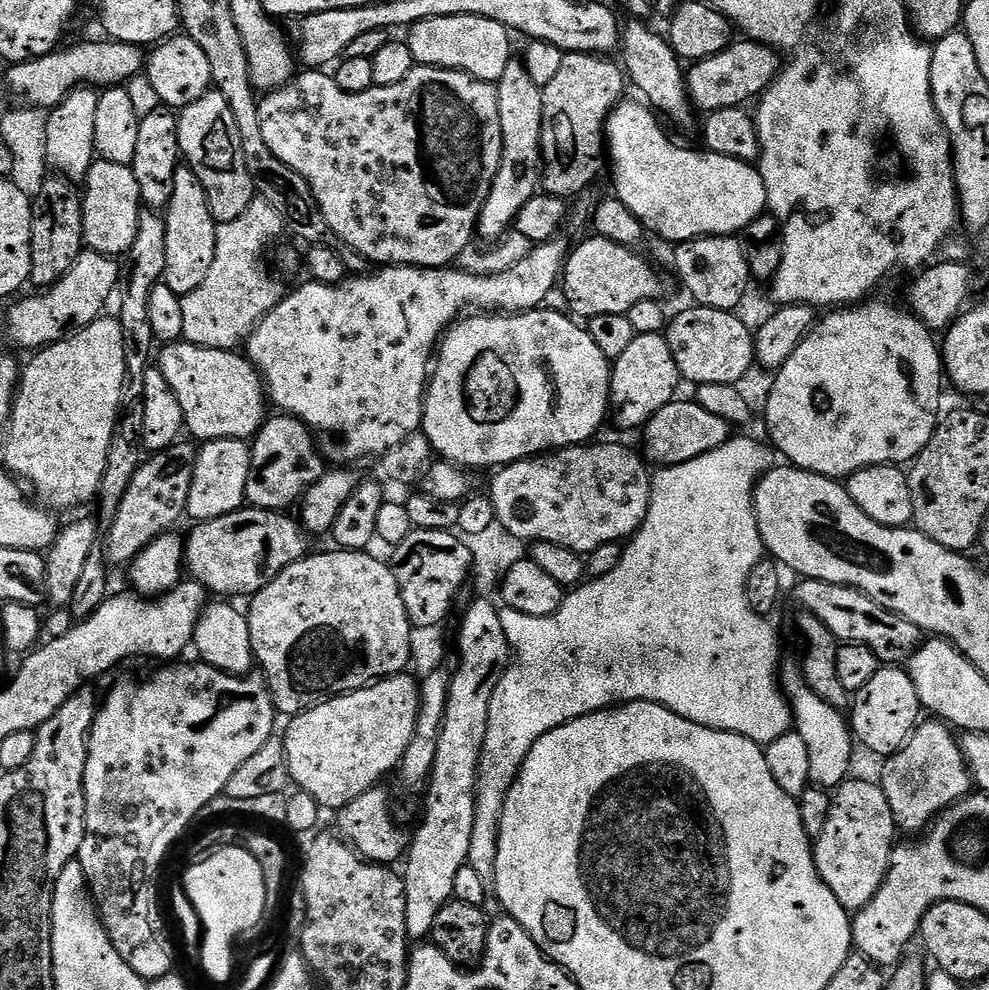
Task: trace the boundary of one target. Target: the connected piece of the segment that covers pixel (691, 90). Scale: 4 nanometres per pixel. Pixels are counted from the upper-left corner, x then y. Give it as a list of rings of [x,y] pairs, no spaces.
[[[747,38],[741,41],[741,44],[729,44],[726,50],[714,54],[714,58],[695,61],[687,69],[688,94],[693,105],[699,111],[701,108],[701,113],[747,105],[747,100],[755,101],[763,96],[773,80],[780,75],[782,60],[777,49],[768,48],[765,44],[758,44]]]

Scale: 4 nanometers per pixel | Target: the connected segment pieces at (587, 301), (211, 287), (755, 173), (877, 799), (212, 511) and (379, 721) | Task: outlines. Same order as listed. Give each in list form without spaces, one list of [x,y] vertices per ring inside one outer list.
[[[593,235],[569,253],[564,263],[562,292],[568,303],[567,311],[573,317],[591,318],[598,314],[628,315],[630,306],[647,300],[660,300],[664,284],[648,260],[643,260],[633,249],[618,242],[610,242],[604,236]]]
[[[254,198],[250,206],[234,222],[217,224],[214,266],[202,281],[202,286],[180,298],[182,302],[182,330],[184,340],[199,348],[213,348],[231,352],[239,349],[280,304],[286,288],[276,281],[268,265],[268,247],[286,229],[278,210],[270,202]]]
[[[621,102],[616,105],[615,108],[612,109],[612,113],[608,115],[608,126],[606,129],[606,160],[610,165],[610,172],[612,168],[612,188],[614,191],[615,199],[621,200],[622,203],[626,206],[626,210],[634,210],[634,214],[638,217],[638,219],[644,224],[645,229],[649,233],[652,232],[656,236],[661,236],[664,240],[669,240],[672,246],[678,244],[687,244],[689,240],[701,240],[703,236],[736,236],[737,234],[743,233],[743,230],[746,226],[750,226],[750,222],[754,222],[758,217],[765,215],[766,209],[768,208],[768,200],[766,194],[766,182],[762,182],[762,174],[760,173],[759,167],[753,166],[747,160],[735,160],[734,158],[726,158],[722,154],[714,154],[713,152],[709,152],[707,150],[699,150],[700,152],[695,152],[692,148],[679,148],[678,145],[675,144],[674,141],[671,140],[670,137],[664,133],[664,128],[659,124],[661,121],[658,119],[657,113],[653,111],[653,109],[649,108],[647,103],[639,102],[640,104],[627,104],[627,102]]]
[[[849,778],[835,789],[830,822],[826,822],[826,830],[815,837],[814,855],[818,874],[849,913],[859,912],[874,898],[874,894],[878,894],[897,840],[896,819],[879,783]]]
[[[210,440],[207,441],[197,451],[196,454],[196,466],[194,468],[194,482],[190,482],[190,498],[188,499],[188,511],[189,517],[193,516],[193,521],[199,522],[202,520],[213,520],[214,518],[222,518],[226,514],[234,514],[239,508],[245,507],[246,504],[246,482],[250,478],[250,458],[252,457],[252,449],[245,441],[242,440]]]
[[[408,675],[388,676],[385,680],[369,684],[367,688],[349,692],[346,696],[335,696],[325,704],[308,708],[299,716],[291,717],[287,721],[288,733],[282,736],[288,769],[292,775],[291,783],[299,791],[310,794],[325,809],[339,810],[366,790],[377,787],[387,772],[395,773],[410,746],[410,738],[414,738],[420,709],[417,677]]]

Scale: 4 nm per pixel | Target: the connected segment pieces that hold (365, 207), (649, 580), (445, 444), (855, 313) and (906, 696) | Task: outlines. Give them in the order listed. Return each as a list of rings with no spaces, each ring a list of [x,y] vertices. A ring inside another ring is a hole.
[[[417,66],[410,74],[406,74],[406,78],[402,78],[402,82],[394,86],[381,88],[373,86],[364,92],[347,92],[338,86],[335,75],[324,70],[304,70],[293,76],[289,84],[267,93],[260,100],[260,117],[262,138],[266,138],[266,146],[274,150],[274,158],[286,162],[290,170],[306,178],[316,204],[322,210],[326,222],[330,222],[330,230],[334,230],[344,248],[354,249],[358,254],[362,254],[365,260],[376,266],[406,268],[447,268],[469,251],[471,244],[468,243],[477,235],[477,220],[483,203],[490,194],[494,174],[498,174],[504,149],[502,126],[498,118],[498,90],[495,83],[479,80],[465,72],[455,72],[452,68]]]
[[[733,435],[718,450],[710,450],[710,454],[702,454],[702,458],[694,458],[690,462],[676,464],[672,468],[664,468],[652,476],[652,497],[644,525],[631,537],[630,543],[624,548],[624,554],[618,566],[610,574],[597,576],[571,589],[565,595],[562,606],[552,616],[531,616],[518,610],[504,606],[500,608],[502,630],[506,630],[509,645],[514,649],[514,655],[504,670],[504,676],[494,690],[494,698],[490,698],[490,718],[488,733],[484,743],[484,759],[480,762],[480,783],[476,793],[476,821],[474,822],[474,838],[470,842],[470,854],[467,864],[486,882],[495,881],[496,863],[498,862],[498,838],[500,837],[500,815],[504,813],[504,800],[508,791],[520,773],[520,767],[526,762],[530,750],[550,730],[568,724],[571,720],[582,718],[586,714],[600,712],[632,700],[645,700],[662,704],[674,714],[686,718],[690,722],[698,722],[698,726],[706,726],[723,732],[733,732],[745,736],[755,744],[767,746],[774,738],[782,738],[794,724],[792,709],[787,696],[782,691],[782,680],[778,673],[782,668],[780,660],[780,636],[769,617],[759,616],[750,606],[746,594],[746,582],[750,578],[750,570],[765,559],[766,549],[762,542],[762,534],[758,530],[756,517],[756,485],[760,477],[771,472],[774,467],[774,452],[771,447],[763,448],[756,440],[748,436]]]
[[[544,311],[468,314],[444,333],[430,372],[422,425],[422,433],[441,461],[465,470],[499,470],[516,460],[589,443],[604,419],[609,419],[612,364],[606,354],[598,350],[587,327],[579,328],[571,315]]]
[[[872,298],[855,306],[844,306],[839,310],[832,310],[821,315],[808,331],[808,336],[798,346],[798,350],[794,350],[794,354],[790,354],[790,358],[782,365],[780,371],[775,373],[773,380],[776,381],[768,392],[768,405],[764,408],[764,416],[768,419],[768,432],[772,435],[771,443],[775,451],[779,455],[781,452],[788,459],[785,461],[789,465],[804,468],[807,472],[814,474],[828,476],[831,480],[843,481],[858,470],[875,464],[907,465],[920,455],[921,450],[927,446],[930,438],[935,434],[937,423],[942,416],[940,395],[944,392],[944,384],[946,388],[941,345],[934,333],[918,317],[912,315],[907,307],[895,308],[884,300],[876,299]]]
[[[881,666],[878,674],[874,674],[874,678],[870,678],[870,682],[862,686],[862,690],[854,693],[850,704],[850,727],[853,737],[859,743],[861,740],[870,751],[877,752],[880,758],[895,756],[912,737],[921,720],[922,709],[918,690],[914,690],[914,682],[900,666]]]

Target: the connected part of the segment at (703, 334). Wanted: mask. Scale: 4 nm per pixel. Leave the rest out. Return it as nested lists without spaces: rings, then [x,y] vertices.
[[[691,306],[685,312],[680,312],[671,317],[666,329],[670,354],[674,354],[674,362],[678,366],[681,377],[688,380],[692,386],[702,384],[734,384],[739,385],[740,379],[747,374],[756,364],[756,337],[753,329],[747,328],[736,317],[735,311],[726,308],[705,308],[703,306]]]

